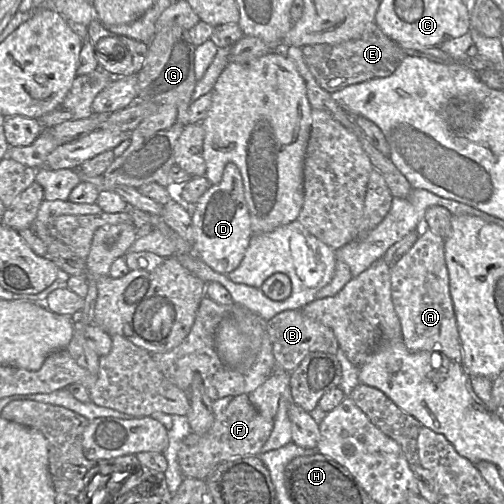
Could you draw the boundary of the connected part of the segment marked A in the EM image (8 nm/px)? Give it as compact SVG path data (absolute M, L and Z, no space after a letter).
M421 228L415 244L391 265L391 296L400 320L401 340L412 352L439 352L462 363L462 347L449 289L444 238Z

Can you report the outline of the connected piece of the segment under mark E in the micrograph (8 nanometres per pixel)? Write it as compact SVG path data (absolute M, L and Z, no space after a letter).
M374 22L369 23L356 39L334 45L307 45L302 47L302 54L318 85L329 93L373 78L388 77L395 72L406 56L404 50Z

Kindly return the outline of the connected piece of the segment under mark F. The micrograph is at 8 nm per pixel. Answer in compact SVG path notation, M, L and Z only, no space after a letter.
M249 395L232 398L229 405L215 416L212 427L205 434L191 432L183 441L178 452L178 463L185 478L205 480L220 463L246 456L259 456L262 447L271 435L274 419L259 413L252 405Z

